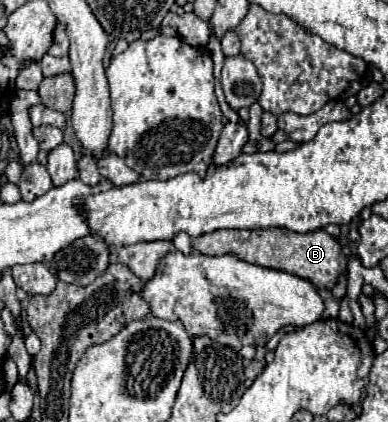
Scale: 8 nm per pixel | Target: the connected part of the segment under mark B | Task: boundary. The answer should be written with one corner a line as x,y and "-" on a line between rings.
223,229
213,231
209,235
201,235
197,239
191,239
193,249
197,249
203,255
235,255
247,263
255,263
261,267
281,269
287,273
293,273
297,277
309,279
315,287
333,287
337,283
337,277
345,273
347,259
341,251
341,245
335,237
331,237
327,231
317,229
313,233
293,233
283,229
259,229
259,231
237,231
237,229

